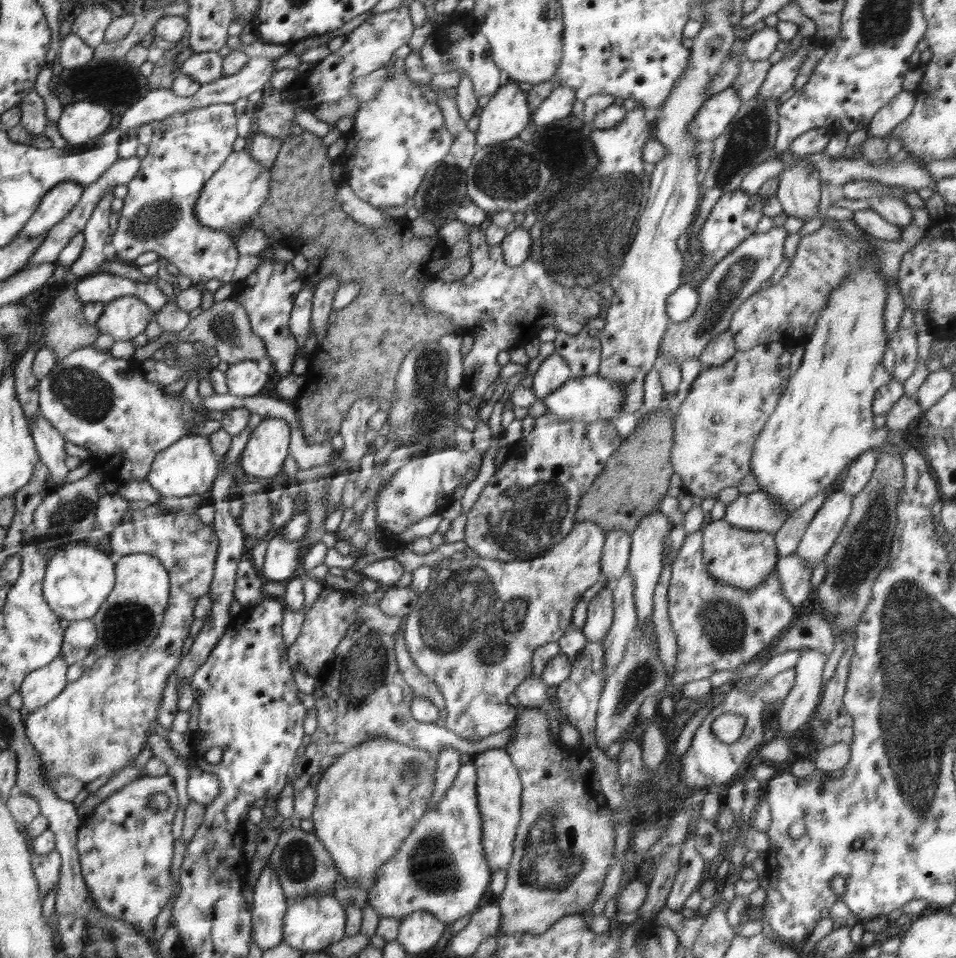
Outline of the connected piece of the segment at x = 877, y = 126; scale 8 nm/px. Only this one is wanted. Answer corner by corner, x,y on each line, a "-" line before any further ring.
902,91
873,117
867,129
869,137
886,137
912,113
916,104
913,91

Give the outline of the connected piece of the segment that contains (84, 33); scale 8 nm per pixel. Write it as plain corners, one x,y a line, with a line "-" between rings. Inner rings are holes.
106,8
86,10
76,18
71,32
82,38
87,46
96,48
104,41
104,35
112,20
110,10

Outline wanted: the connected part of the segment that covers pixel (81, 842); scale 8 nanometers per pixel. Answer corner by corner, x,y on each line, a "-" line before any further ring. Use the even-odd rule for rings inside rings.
168,773
162,776
140,776
106,797
88,815
82,816
82,823
77,832
77,851
81,871
94,905
112,919
132,923
143,938
152,937
158,914
176,893
176,884
172,883
170,867
175,840
172,836
172,822
178,809
176,788
-
158,794
164,794
168,798
169,804
164,811
154,811
150,807
150,798

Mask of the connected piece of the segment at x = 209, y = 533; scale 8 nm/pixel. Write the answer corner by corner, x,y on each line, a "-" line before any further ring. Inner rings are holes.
177,512
140,518
116,526
109,534
112,552
118,557
128,554
146,553
158,558
169,576
169,602
163,616
162,626
154,642
137,654
120,656
98,656
90,668
84,668
81,676
69,682
56,698
46,706
24,715
28,741
34,746
42,761
42,777
46,785
60,775
72,775
85,784
99,776
112,776
133,762
146,745
150,732
157,724
158,705
162,701
162,691
166,687
168,675
177,669
182,658
182,646
194,622
194,608
198,599
209,593
219,541
212,525
206,526
195,513

